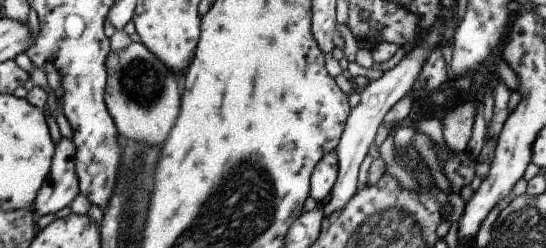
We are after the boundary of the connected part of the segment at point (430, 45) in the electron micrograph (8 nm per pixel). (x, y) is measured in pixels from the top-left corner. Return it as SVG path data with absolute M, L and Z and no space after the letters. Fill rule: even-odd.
M445 22L436 23L423 37L419 43L399 62L395 68L384 72L383 76L371 81L369 85L361 89L361 100L358 106L351 108L347 121L344 125L342 136L340 137L338 146L335 148L338 155L339 171L337 179L328 200L323 203L323 211L325 216L332 214L335 210L341 209L354 196L358 189L357 176L360 165L364 157L368 155L368 148L376 138L376 130L383 123L384 116L388 114L388 110L398 102L403 96L409 94L415 89L417 76L422 70L423 64L426 64L428 57L439 46L445 34Z

